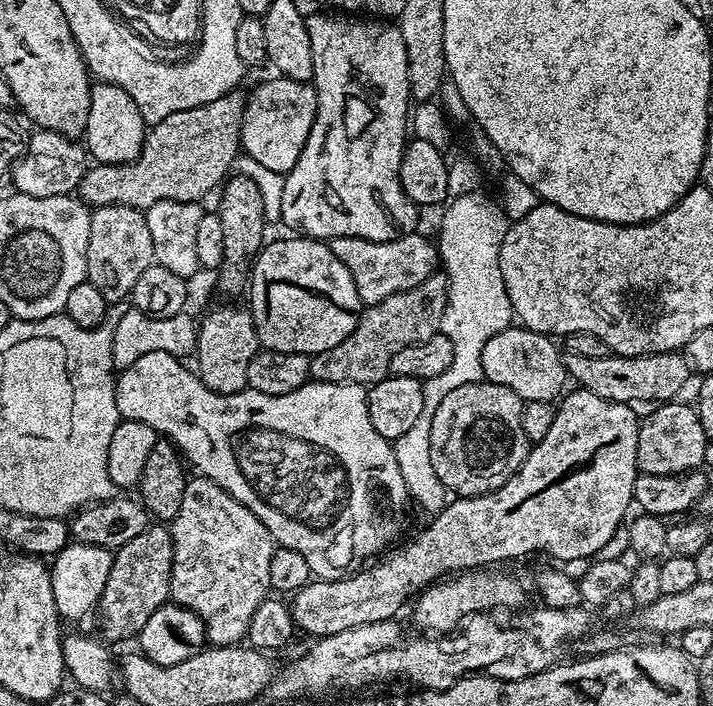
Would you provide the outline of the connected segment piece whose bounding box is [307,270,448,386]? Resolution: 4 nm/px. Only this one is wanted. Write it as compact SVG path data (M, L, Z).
M437 270L432 273L430 278L426 278L426 282L422 282L418 286L394 294L377 304L367 305L359 313L355 330L345 340L338 342L338 346L334 346L330 350L316 353L307 361L308 372L312 375L309 377L322 384L363 384L365 386L377 384L389 375L390 358L394 358L394 354L398 354L398 350L402 350L414 342L426 342L426 338L430 338L440 331L440 319L447 301L448 277L444 275L443 271Z

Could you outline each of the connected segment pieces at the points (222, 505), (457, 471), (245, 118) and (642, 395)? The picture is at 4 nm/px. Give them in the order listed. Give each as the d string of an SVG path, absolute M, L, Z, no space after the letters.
M196 474L185 483L181 506L177 516L170 520L172 533L172 573L170 574L170 596L175 603L189 608L204 624L207 643L217 645L239 645L245 639L250 618L254 610L269 595L270 554L274 547L272 535L266 530L259 516L242 506L226 490Z
M487 382L458 386L458 390L450 390L450 394L438 402L438 410L434 410L434 422L430 426L430 462L434 466L434 474L438 474L449 493L456 492L452 494L457 497L481 496L502 486L520 469L530 447L522 424L524 405L525 401L514 394L514 390Z
M268 80L260 84L251 93L247 93L244 115L241 118L239 147L248 160L258 162L266 170L287 174L298 162L298 154L312 129L312 120L316 117L316 90L311 83L299 84L296 80Z
M655 352L645 356L618 356L609 354L602 358L581 358L579 354L563 353L564 371L569 377L577 380L579 387L590 394L598 394L598 398L606 398L610 402L618 402L629 406L635 405L635 400L652 400L651 402L672 402L684 388L688 380L690 365L687 355L675 352Z

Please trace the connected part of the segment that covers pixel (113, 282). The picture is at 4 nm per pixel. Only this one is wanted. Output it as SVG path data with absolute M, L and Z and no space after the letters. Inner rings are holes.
M130 205L97 207L91 213L90 241L87 243L87 279L111 297L135 291L138 278L155 263L156 247L150 235L147 213Z

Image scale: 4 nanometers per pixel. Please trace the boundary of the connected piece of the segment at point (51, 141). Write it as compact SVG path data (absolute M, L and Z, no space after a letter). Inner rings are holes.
M36 130L33 133L28 140L28 149L25 152L23 149L10 172L10 180L16 183L15 191L21 196L34 198L54 198L75 193L84 172L90 167L85 145L60 132Z

